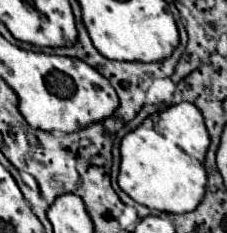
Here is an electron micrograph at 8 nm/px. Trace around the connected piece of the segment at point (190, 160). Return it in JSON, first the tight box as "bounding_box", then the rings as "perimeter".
{"bounding_box":[118,103,210,215],"perimeter":[[[192,103],[172,105],[154,117],[148,117],[138,129],[130,131],[122,139],[118,185],[136,203],[148,209],[176,215],[190,213],[200,205],[206,193],[204,157],[208,145],[210,135],[202,113]]]}

